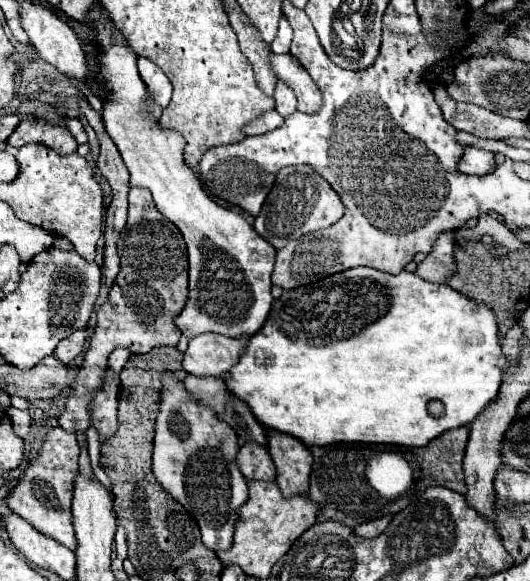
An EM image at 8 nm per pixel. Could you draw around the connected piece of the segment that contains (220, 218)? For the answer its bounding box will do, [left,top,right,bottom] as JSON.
[96,29,276,339]

